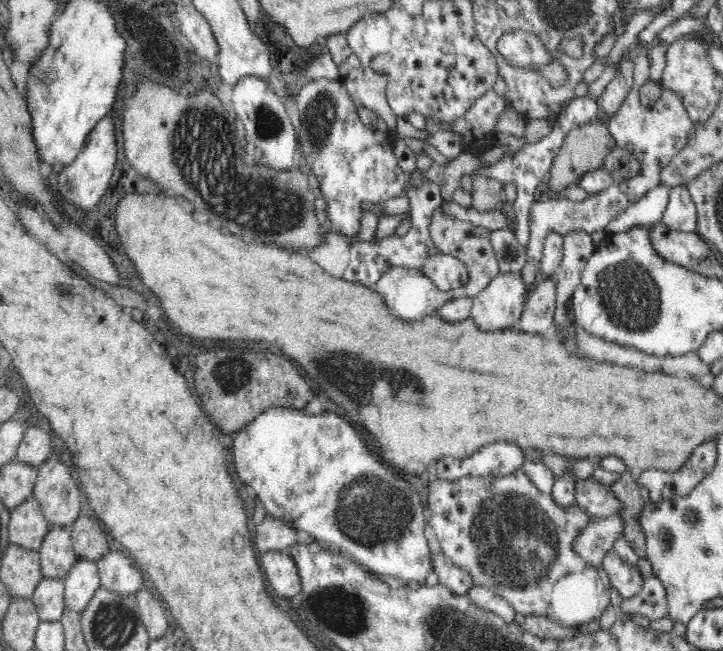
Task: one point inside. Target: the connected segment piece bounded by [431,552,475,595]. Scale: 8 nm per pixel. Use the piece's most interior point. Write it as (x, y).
(456, 579)

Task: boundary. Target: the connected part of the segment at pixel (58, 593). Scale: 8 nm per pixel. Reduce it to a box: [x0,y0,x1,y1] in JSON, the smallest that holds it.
[31,578,65,622]

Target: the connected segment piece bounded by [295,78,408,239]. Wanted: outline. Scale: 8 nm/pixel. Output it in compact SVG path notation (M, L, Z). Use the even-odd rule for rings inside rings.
M327 78L310 80L296 93L296 98L301 124L295 127L295 131L301 152L301 164L307 172L312 170L320 178L320 182L315 183L315 186L317 193L322 194L326 202L322 209L326 210L329 224L327 230L330 235L336 234L342 238L354 239L361 230L364 212L362 203L372 202L382 205L386 200L396 198L405 192L408 178L396 161L393 138L364 125L358 115L356 103L351 100L348 91L338 80Z

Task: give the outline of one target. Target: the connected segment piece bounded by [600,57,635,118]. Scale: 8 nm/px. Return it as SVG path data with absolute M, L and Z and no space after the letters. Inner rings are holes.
M628 57L622 58L617 64L617 71L614 78L605 86L601 94L600 107L602 112L609 118L619 112L620 105L625 101L629 90L633 85L634 61Z

